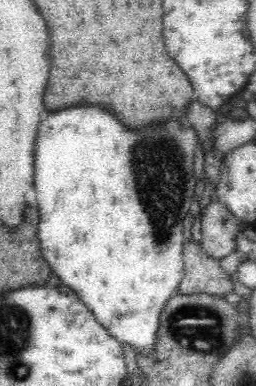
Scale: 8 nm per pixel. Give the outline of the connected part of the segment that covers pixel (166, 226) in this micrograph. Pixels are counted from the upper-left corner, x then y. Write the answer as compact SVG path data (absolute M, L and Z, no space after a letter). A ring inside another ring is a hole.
M93 103L51 111L37 129L33 171L41 253L49 268L79 294L109 333L137 351L153 349L161 310L183 279L183 219L195 201L193 163L198 135L179 119L131 129L111 109Z

